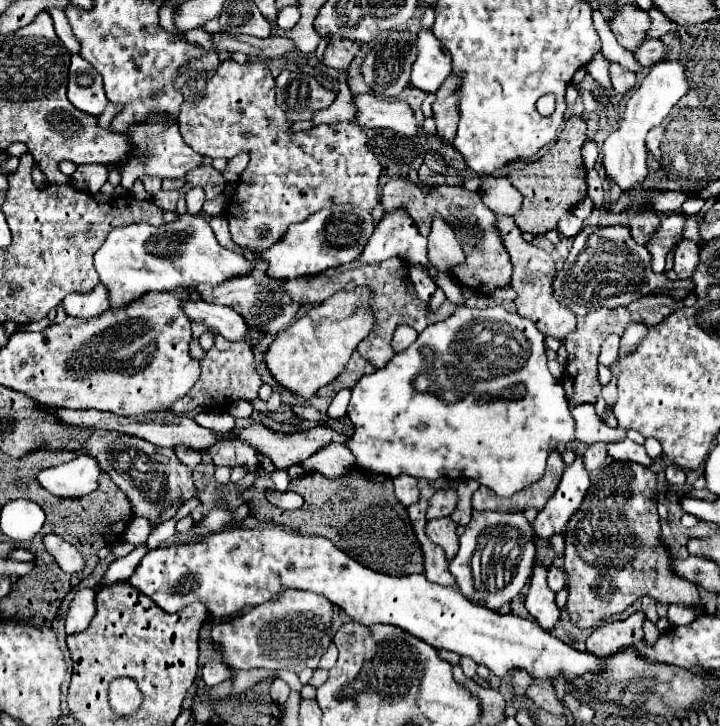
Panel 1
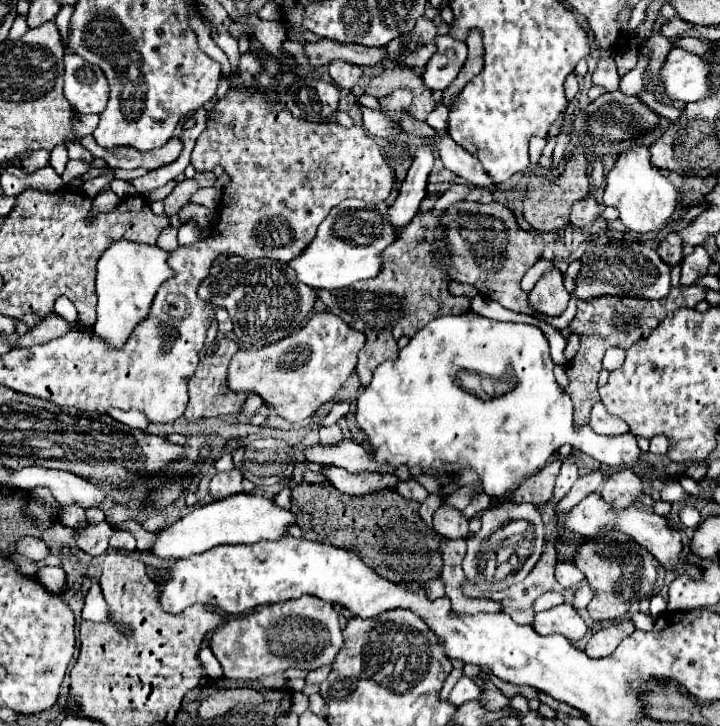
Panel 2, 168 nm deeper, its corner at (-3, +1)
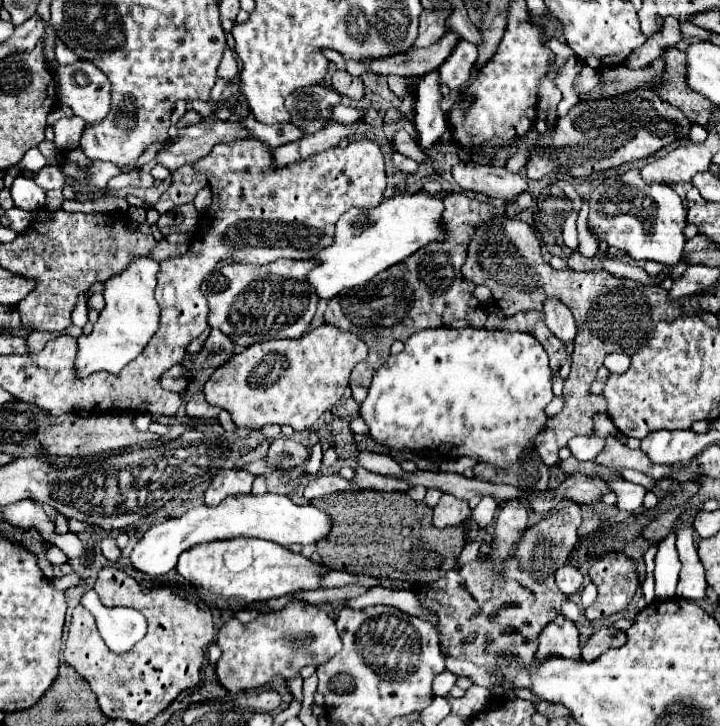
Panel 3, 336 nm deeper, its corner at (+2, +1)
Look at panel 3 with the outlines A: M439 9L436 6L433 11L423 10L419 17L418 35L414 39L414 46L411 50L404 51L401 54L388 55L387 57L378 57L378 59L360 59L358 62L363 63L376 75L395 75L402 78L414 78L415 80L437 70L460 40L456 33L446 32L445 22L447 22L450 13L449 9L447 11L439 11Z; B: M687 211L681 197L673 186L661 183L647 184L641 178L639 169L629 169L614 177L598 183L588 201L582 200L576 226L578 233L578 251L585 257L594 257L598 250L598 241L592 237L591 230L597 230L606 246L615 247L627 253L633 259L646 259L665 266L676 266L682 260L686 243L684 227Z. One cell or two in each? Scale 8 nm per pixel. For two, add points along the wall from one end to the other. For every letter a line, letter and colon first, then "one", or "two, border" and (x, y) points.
A: two, border (446, 33), (430, 46), (413, 46)
B: two, border (588, 201), (586, 227), (590, 231)

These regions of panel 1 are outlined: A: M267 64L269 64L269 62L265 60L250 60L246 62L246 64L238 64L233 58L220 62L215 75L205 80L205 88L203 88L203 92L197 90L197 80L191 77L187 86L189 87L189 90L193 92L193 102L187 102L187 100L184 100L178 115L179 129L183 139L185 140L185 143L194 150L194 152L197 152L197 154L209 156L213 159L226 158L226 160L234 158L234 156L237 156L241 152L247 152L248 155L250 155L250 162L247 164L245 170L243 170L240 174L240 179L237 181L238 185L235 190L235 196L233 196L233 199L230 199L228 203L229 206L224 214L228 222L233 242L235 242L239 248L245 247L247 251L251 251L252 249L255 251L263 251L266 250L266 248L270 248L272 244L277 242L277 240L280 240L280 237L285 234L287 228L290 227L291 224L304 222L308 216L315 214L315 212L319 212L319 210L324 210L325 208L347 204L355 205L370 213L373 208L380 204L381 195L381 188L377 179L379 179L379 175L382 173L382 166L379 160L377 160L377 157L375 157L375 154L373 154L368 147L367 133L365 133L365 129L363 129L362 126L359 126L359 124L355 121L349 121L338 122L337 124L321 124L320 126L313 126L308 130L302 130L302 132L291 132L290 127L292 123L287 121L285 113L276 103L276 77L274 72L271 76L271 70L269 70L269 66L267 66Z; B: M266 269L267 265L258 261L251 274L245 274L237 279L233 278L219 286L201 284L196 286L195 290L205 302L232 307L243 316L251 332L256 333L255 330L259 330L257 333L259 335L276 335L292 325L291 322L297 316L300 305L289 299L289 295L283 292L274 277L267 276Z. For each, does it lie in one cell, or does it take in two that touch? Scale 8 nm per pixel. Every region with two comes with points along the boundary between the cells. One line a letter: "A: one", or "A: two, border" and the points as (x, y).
A: one
B: one

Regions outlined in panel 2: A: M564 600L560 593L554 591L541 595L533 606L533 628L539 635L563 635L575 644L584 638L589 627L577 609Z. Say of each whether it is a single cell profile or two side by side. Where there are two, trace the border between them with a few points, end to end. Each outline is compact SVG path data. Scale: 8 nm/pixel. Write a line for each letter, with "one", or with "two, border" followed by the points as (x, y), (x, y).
A: two, border (566, 603), (563, 602), (546, 610), (535, 612)

